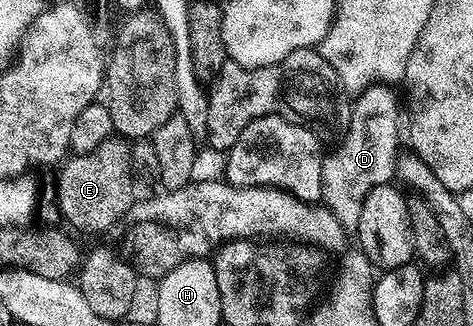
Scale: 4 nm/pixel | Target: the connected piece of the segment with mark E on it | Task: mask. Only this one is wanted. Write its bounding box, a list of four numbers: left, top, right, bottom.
[57,135,135,233]

